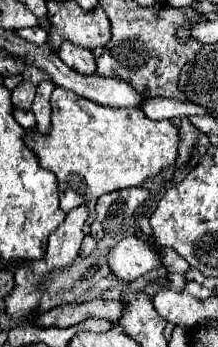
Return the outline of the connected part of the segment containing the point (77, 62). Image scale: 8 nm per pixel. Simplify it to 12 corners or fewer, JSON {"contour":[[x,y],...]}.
{"contour":[[70,40],[62,42],[58,56],[72,70],[92,76],[94,56]]}

